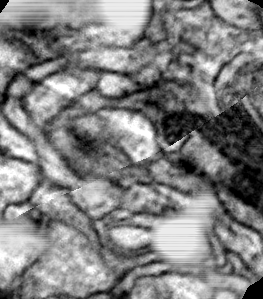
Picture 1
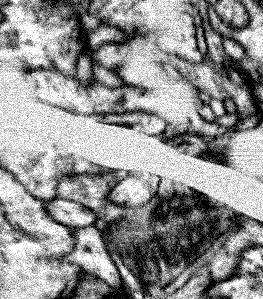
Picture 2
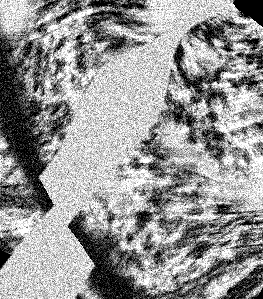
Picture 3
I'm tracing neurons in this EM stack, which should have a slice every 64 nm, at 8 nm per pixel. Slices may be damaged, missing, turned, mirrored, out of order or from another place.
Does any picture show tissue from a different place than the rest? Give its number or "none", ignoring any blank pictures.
3

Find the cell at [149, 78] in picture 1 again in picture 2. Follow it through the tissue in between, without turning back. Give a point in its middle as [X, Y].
[91, 256]

